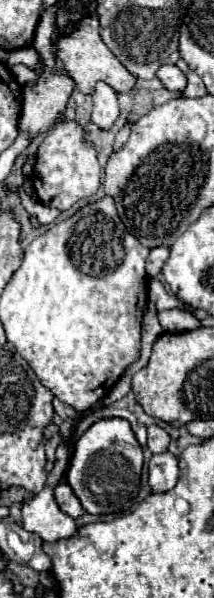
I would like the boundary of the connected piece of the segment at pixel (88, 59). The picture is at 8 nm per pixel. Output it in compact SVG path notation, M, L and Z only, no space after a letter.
M90 16L84 18L76 28L70 30L70 34L64 34L58 40L58 58L64 62L70 78L74 80L76 88L82 94L92 94L96 82L106 82L108 86L112 86L118 94L128 94L134 90L136 86L136 78L124 68L124 64L112 54L112 50L102 42L100 38L100 24L98 18Z

